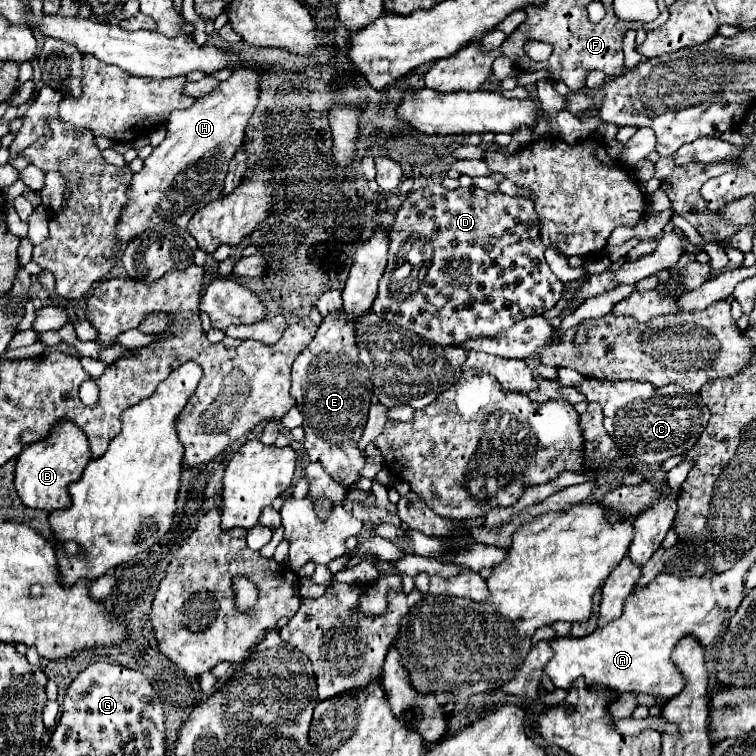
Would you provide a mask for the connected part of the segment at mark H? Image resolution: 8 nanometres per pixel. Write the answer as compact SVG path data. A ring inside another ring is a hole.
M244 66L238 72L232 72L232 76L220 82L210 94L198 98L192 104L192 108L176 110L170 114L166 124L168 134L164 142L152 150L152 154L144 160L144 168L132 178L132 186L128 192L130 200L120 216L120 224L116 230L120 242L128 242L134 236L142 234L144 230L152 228L154 224L162 224L162 222L172 222L180 228L186 228L188 220L196 210L222 196L222 186L224 186L222 182L228 174L228 164L236 154L236 148L240 148L244 142L246 124L260 98L260 82L262 82L262 72L258 68Z

